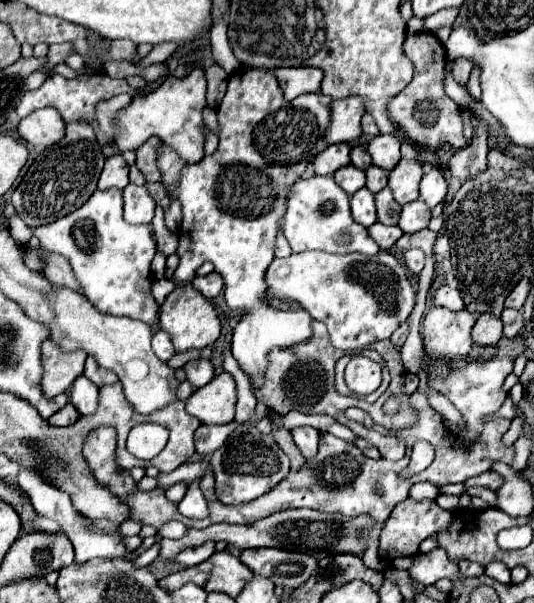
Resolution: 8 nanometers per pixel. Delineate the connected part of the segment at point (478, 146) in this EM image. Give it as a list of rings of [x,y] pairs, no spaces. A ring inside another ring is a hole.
[[[474,117],[474,125],[476,125],[476,133],[474,133],[472,143],[458,149],[448,163],[452,175],[458,177],[460,183],[464,183],[466,179],[474,177],[482,171],[486,171],[486,157],[488,157],[486,123],[480,117]]]

